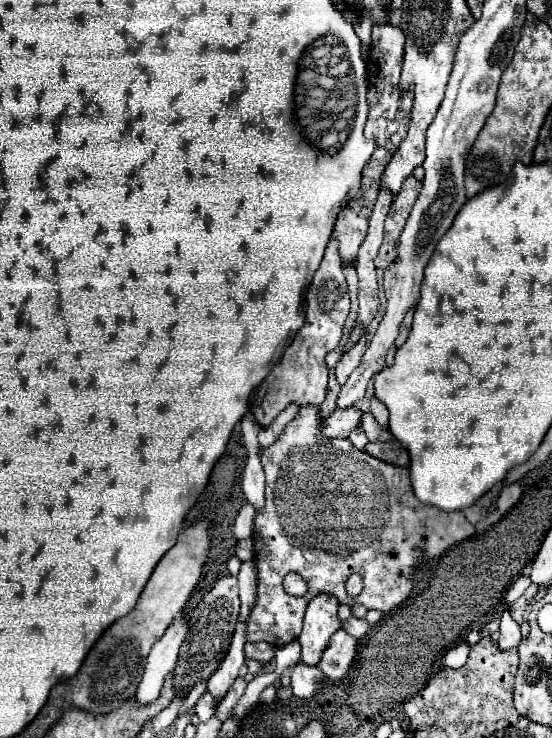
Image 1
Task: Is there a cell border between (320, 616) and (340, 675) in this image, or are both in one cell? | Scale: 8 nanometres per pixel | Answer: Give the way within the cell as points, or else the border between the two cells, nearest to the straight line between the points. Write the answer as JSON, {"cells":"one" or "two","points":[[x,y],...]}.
{"cells":"two","points":[[316,666],[321,661],[323,650],[326,649],[327,642],[329,642],[330,637],[336,631],[338,631],[338,629],[341,629],[342,627]]}

